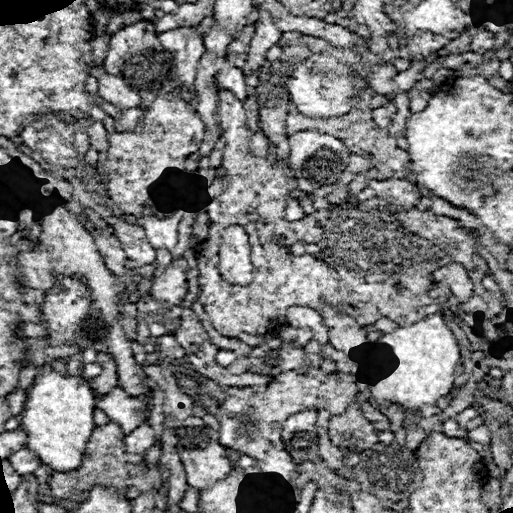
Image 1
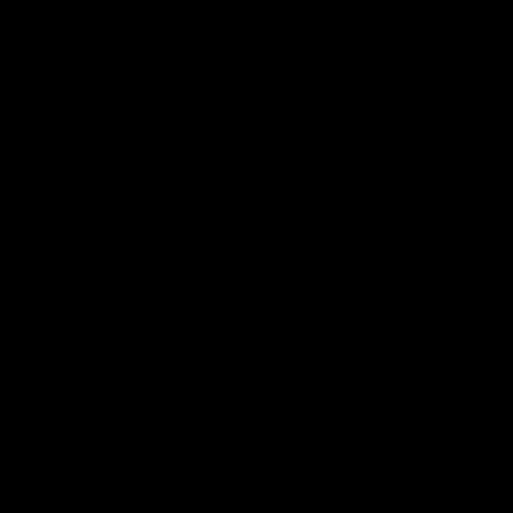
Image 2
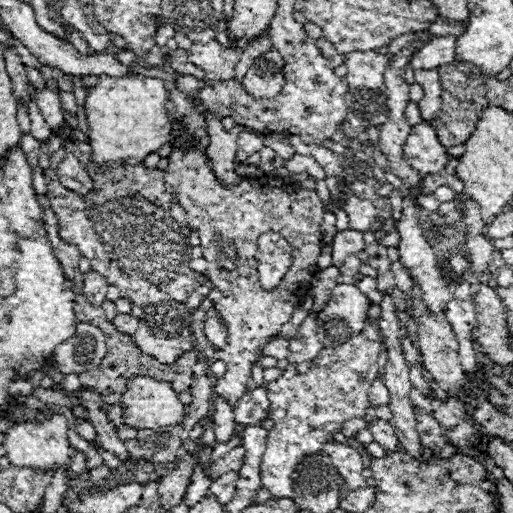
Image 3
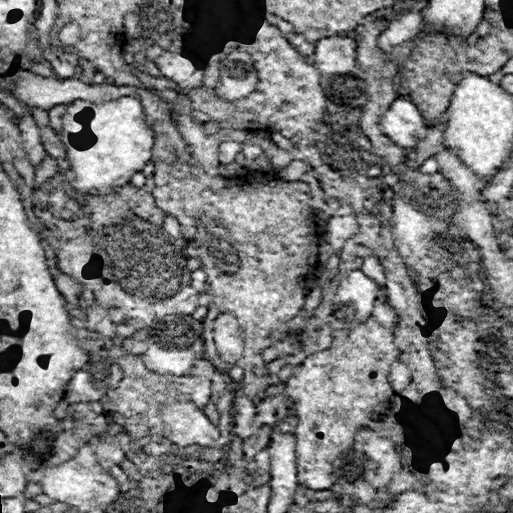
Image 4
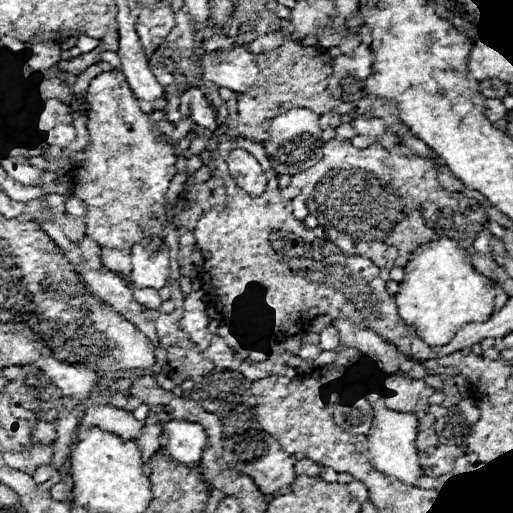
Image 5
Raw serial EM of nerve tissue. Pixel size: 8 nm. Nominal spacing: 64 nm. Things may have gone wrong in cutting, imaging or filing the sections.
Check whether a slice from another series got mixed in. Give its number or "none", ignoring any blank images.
none

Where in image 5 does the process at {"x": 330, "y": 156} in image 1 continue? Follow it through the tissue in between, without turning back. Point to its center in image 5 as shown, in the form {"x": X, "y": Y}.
{"x": 295, "y": 144}

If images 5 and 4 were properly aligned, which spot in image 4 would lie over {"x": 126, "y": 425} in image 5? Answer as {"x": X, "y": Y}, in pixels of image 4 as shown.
{"x": 448, "y": 161}

